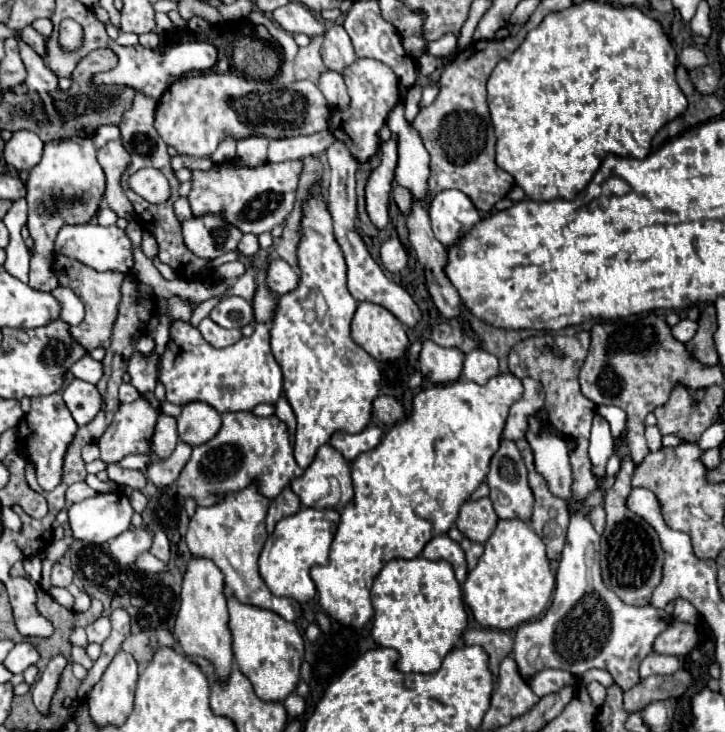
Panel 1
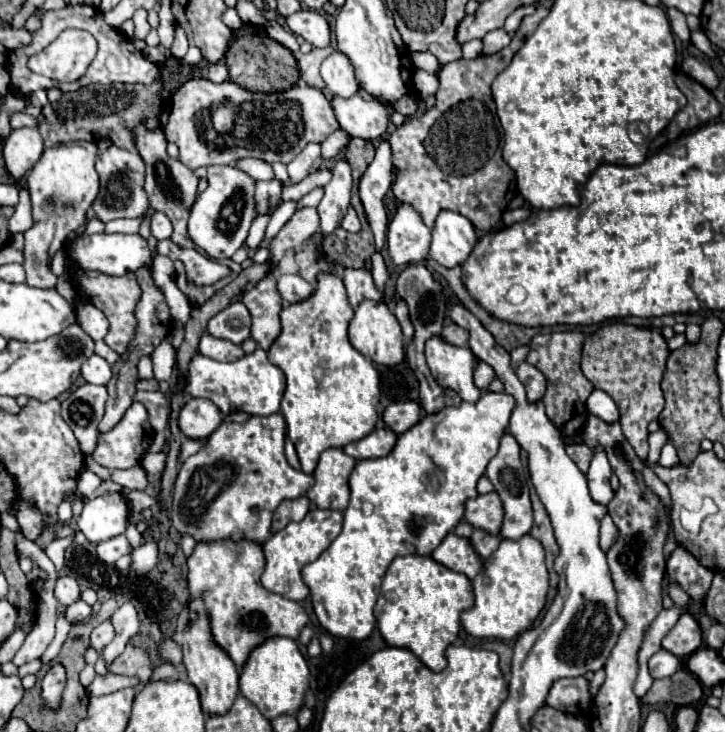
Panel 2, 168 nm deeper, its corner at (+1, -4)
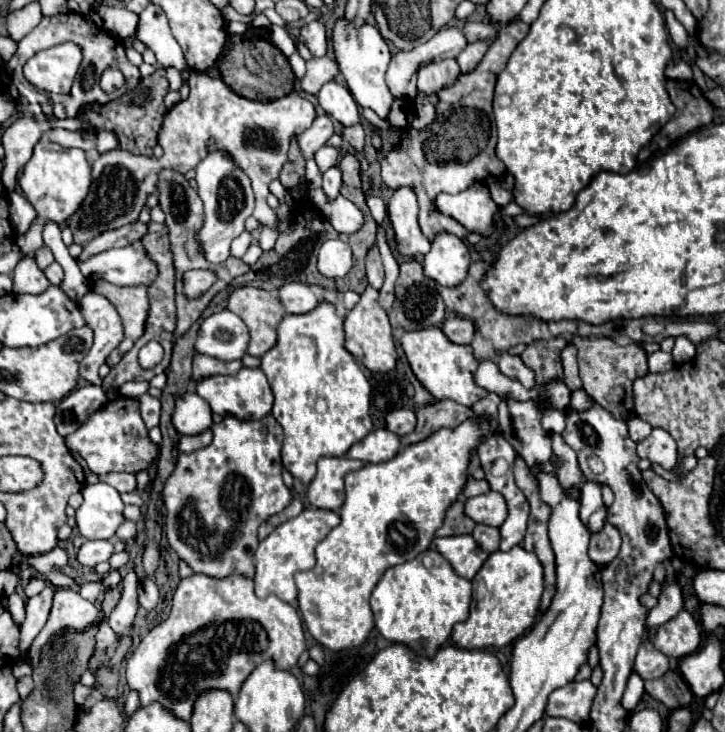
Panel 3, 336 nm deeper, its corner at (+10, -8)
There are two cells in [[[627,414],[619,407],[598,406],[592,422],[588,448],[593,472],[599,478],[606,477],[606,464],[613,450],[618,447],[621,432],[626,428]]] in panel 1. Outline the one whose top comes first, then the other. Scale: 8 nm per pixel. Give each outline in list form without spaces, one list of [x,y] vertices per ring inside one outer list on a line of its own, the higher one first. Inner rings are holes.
[[[598,406],[597,412],[607,419],[613,439],[619,441],[621,432],[626,428],[627,414],[619,407]]]
[[[596,412],[592,422],[588,452],[593,465],[593,472],[599,478],[604,479],[606,477],[607,460],[617,447],[618,441],[613,439],[607,419]]]

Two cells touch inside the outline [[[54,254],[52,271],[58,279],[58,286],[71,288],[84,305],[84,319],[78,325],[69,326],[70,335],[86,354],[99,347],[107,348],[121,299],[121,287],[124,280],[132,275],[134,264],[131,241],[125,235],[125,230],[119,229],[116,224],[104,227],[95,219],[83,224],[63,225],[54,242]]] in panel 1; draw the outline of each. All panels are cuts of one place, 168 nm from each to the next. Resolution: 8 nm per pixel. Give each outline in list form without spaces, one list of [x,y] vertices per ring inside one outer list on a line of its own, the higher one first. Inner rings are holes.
[[[92,219],[83,224],[63,225],[54,242],[54,254],[80,261],[95,271],[116,271],[132,275],[134,259],[131,241],[125,235],[125,230],[119,229],[116,224],[104,227]]]
[[[61,254],[54,256],[52,271],[58,279],[58,286],[71,288],[84,305],[83,321],[78,325],[69,326],[69,333],[72,338],[76,343],[79,343],[79,346],[83,347],[86,354],[99,347],[107,348],[110,344],[112,327],[121,299],[121,287],[128,276],[116,271],[95,271],[80,261],[68,259]]]

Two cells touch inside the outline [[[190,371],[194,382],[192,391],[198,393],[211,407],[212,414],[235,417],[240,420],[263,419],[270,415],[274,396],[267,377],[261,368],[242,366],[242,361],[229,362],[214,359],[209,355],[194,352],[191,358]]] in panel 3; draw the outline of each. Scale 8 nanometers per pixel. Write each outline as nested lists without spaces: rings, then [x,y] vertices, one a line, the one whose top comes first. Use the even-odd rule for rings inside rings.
[[[194,352],[190,367],[190,370],[193,369],[193,372],[190,371],[190,375],[193,382],[211,375],[236,375],[239,369],[241,369],[241,366],[242,361],[240,360],[225,362],[221,361],[221,359],[209,357],[209,355]]]
[[[241,366],[236,375],[211,375],[194,382],[192,391],[198,393],[211,407],[212,414],[235,417],[240,420],[263,419],[270,415],[274,396],[261,368]]]

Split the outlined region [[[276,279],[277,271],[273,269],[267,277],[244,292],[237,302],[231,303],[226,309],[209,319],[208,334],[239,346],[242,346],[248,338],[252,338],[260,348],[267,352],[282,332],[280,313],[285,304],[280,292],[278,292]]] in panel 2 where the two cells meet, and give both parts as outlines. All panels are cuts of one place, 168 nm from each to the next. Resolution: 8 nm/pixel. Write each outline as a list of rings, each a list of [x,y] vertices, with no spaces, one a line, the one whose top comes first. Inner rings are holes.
[[[273,269],[240,298],[251,316],[251,338],[266,352],[282,332],[280,313],[285,304],[276,279],[277,271]]]
[[[239,299],[208,320],[207,332],[212,337],[242,346],[251,338],[251,316]]]

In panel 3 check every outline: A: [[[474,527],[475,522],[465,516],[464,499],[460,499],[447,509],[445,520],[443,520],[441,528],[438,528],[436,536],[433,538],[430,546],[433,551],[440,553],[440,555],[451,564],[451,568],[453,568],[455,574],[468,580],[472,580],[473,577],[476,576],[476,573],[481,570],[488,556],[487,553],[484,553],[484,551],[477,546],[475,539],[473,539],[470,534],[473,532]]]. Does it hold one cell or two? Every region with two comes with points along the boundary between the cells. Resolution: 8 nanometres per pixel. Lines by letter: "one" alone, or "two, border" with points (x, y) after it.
A: two, border (469, 534), (452, 535), (436, 536)

